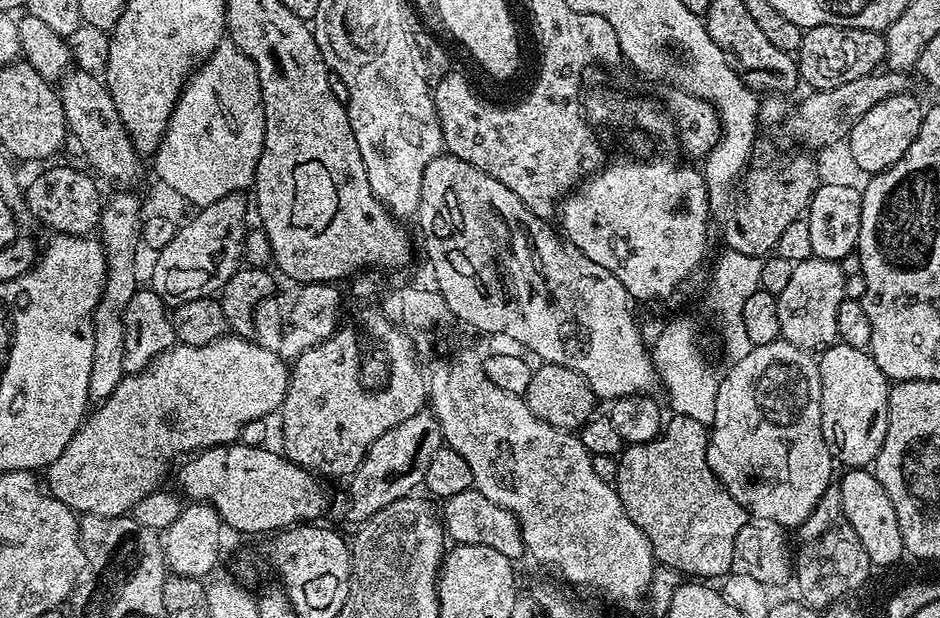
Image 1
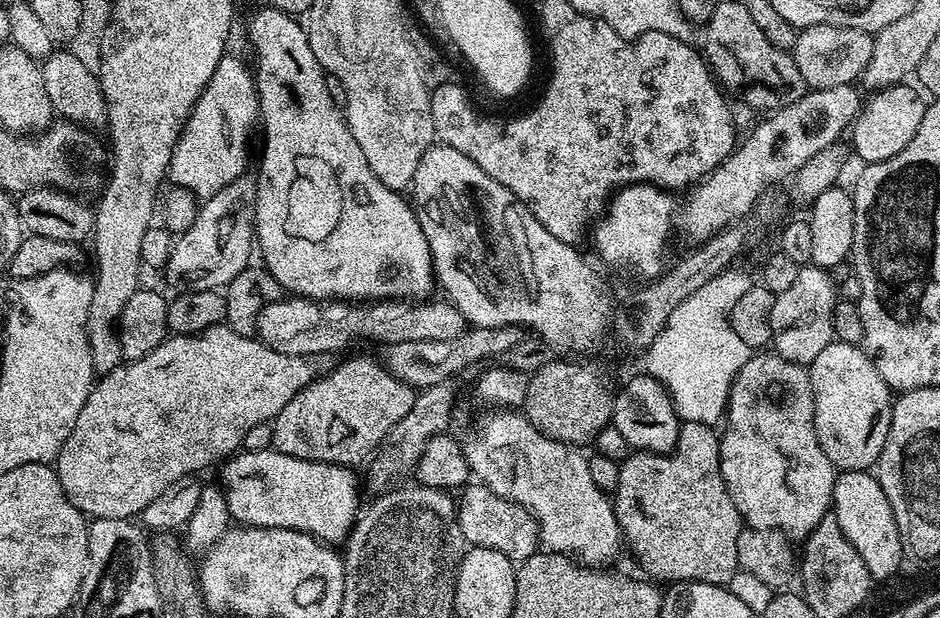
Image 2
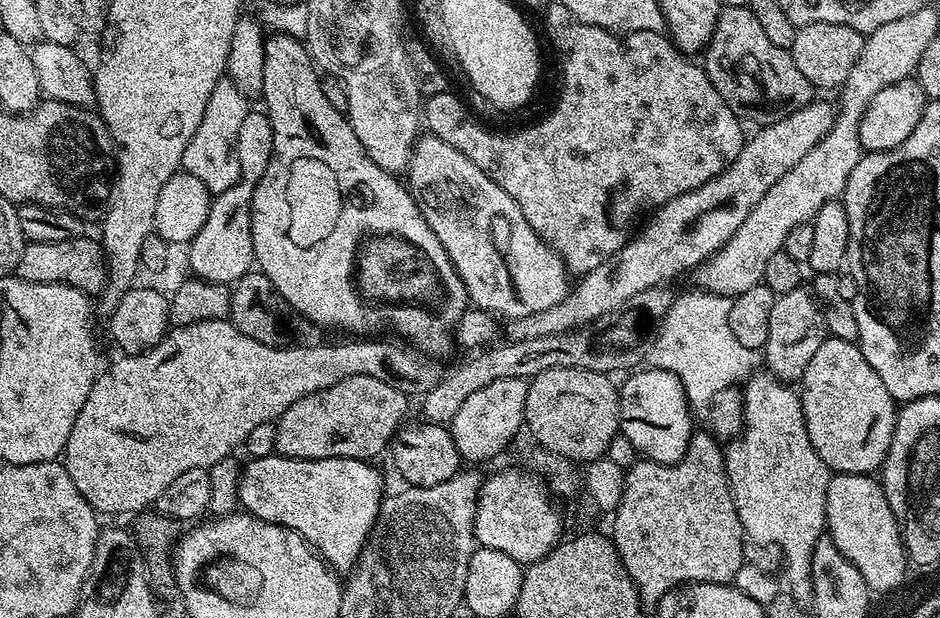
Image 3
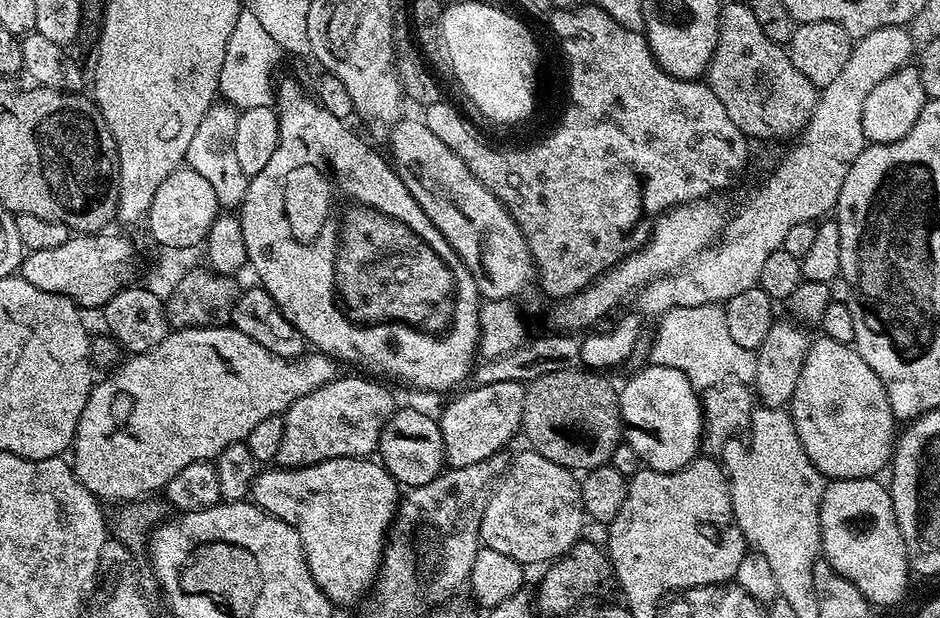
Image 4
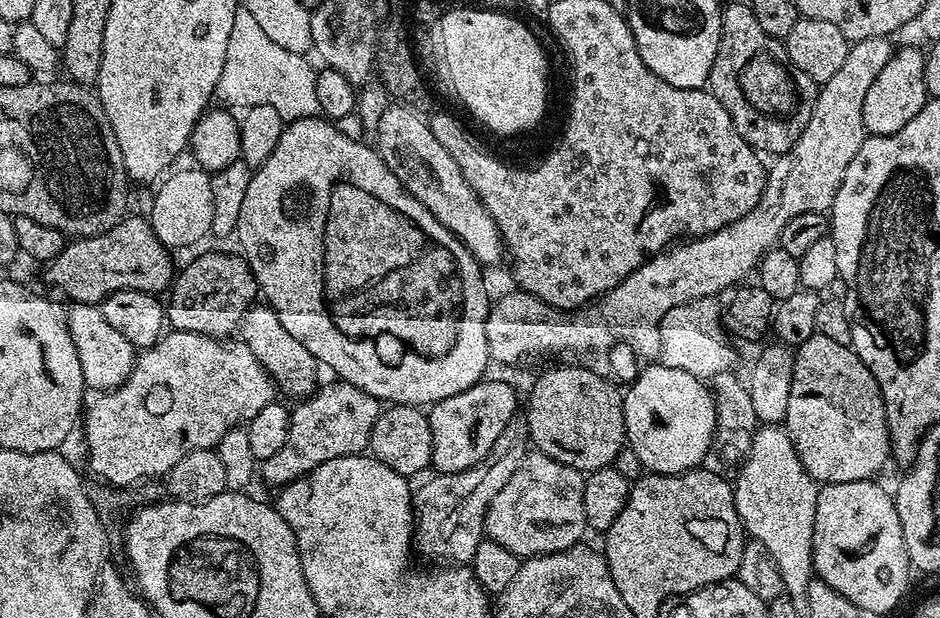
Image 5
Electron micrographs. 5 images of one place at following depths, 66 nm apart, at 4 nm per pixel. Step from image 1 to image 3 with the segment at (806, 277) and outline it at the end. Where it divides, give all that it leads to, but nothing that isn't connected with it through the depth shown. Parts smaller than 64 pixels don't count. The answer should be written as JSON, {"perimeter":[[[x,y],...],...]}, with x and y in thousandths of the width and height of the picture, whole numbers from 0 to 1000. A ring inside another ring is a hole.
{"perimeter":[[[855,463],[829,479],[819,505],[818,539],[811,565],[816,600],[835,618],[854,613],[867,568],[881,547],[878,511],[868,479]]]}

